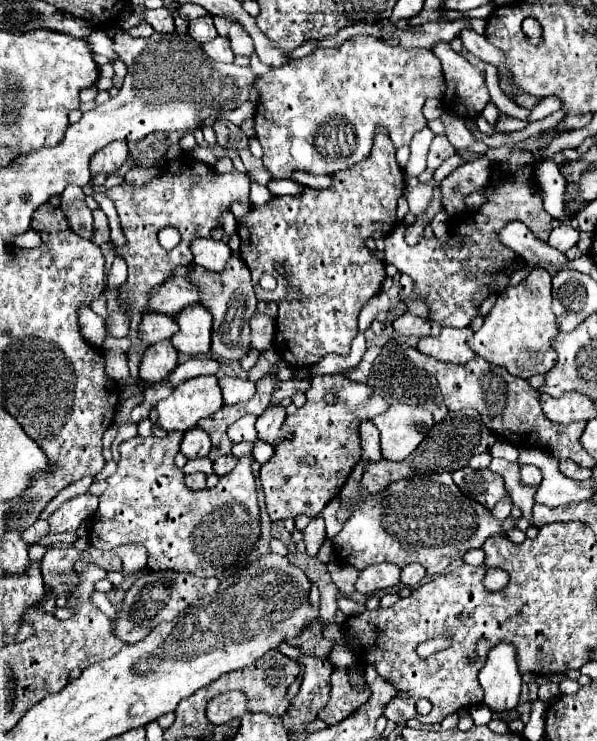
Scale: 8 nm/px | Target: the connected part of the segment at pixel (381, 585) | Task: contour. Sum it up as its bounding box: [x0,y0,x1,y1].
[355,563,399,593]

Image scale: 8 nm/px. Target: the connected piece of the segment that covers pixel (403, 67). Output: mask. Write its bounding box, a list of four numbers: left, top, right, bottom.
[255,37,445,179]

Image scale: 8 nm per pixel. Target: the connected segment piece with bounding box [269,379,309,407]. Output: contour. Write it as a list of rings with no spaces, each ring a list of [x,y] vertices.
[[[277,379],[275,381],[275,389],[273,389],[273,393],[271,393],[271,403],[269,403],[269,407],[273,407],[275,403],[279,403],[279,401],[291,397],[291,395],[295,395],[297,391],[307,391],[307,389],[309,389],[309,381],[307,381],[307,379],[303,379],[303,381],[299,381],[299,379],[279,381],[279,379]]]

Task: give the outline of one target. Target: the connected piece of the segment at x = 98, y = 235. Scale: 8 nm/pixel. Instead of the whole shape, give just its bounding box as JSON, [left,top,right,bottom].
[91,211,109,245]

